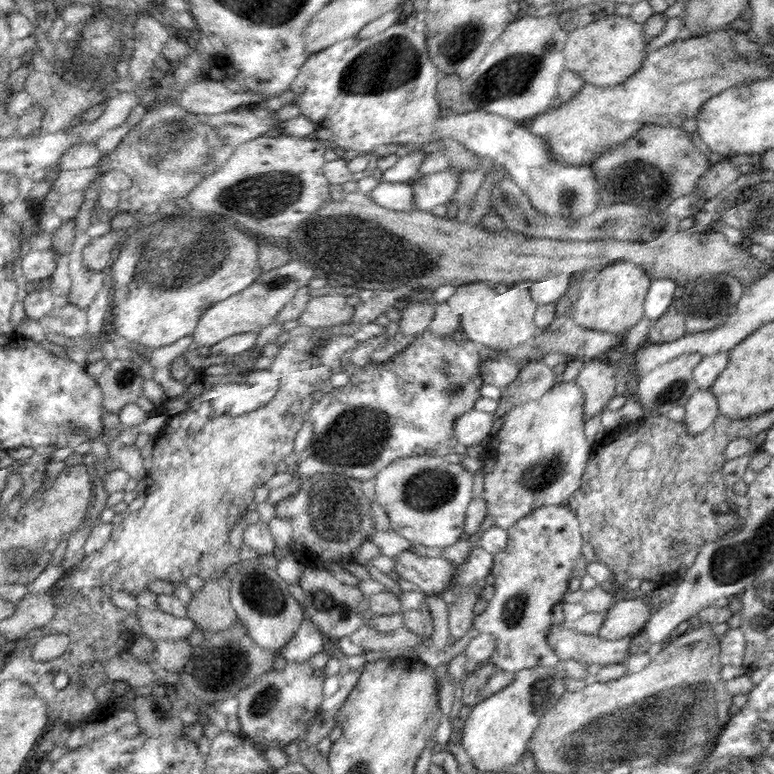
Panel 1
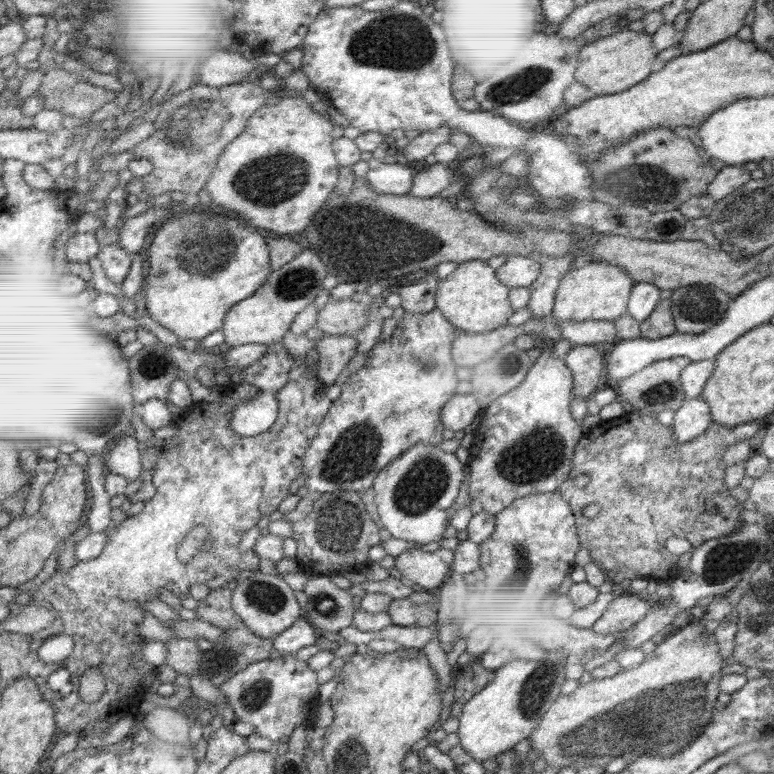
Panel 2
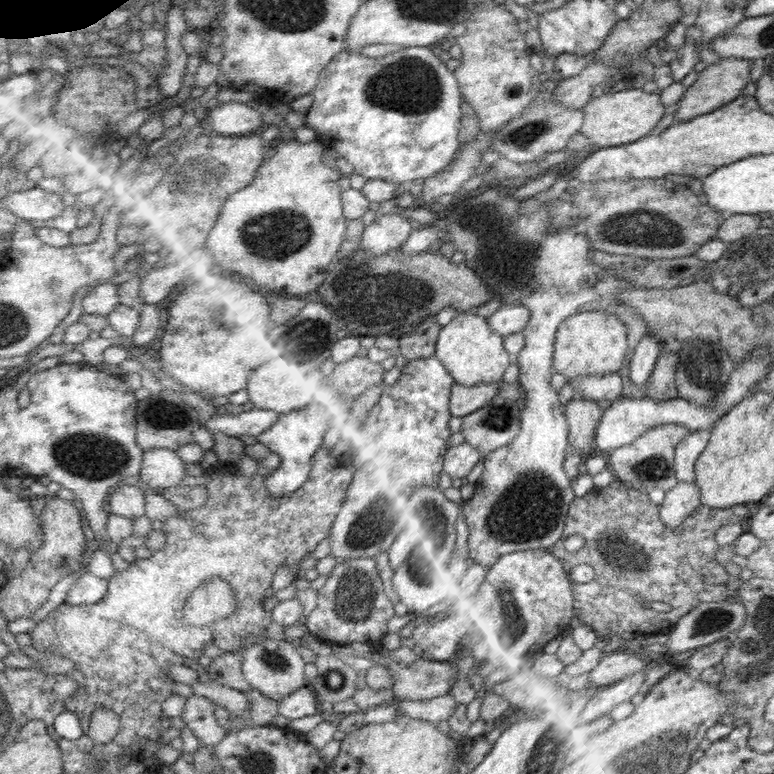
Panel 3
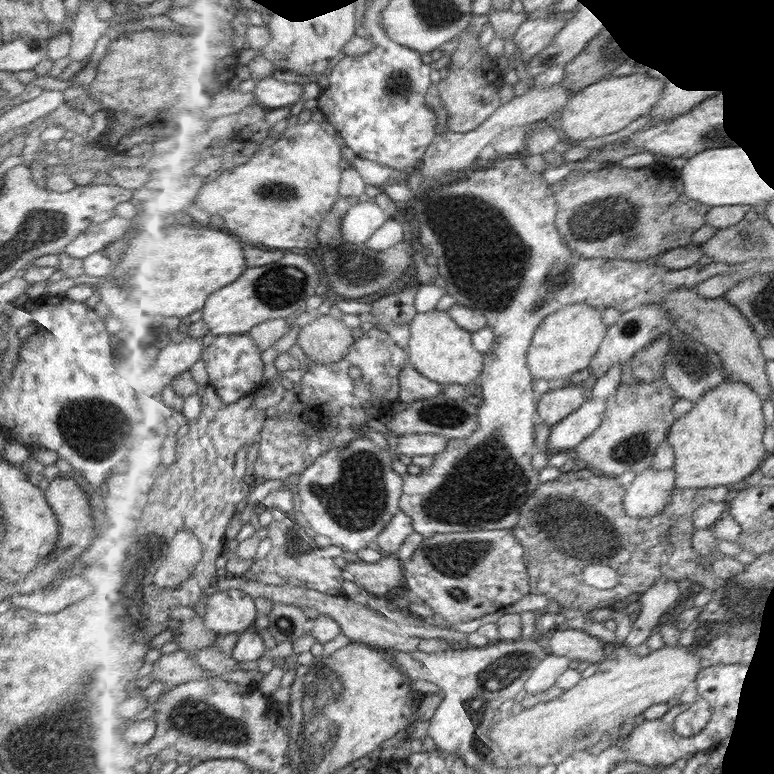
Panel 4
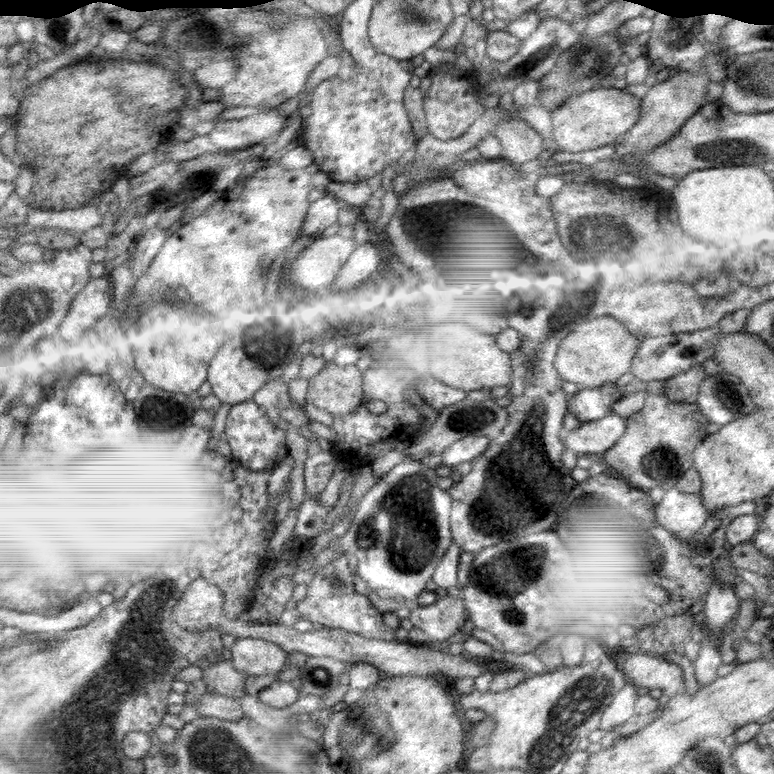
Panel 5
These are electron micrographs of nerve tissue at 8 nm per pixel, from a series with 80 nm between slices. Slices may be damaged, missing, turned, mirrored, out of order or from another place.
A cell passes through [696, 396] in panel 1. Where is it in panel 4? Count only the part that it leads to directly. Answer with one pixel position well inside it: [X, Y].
[648, 494]

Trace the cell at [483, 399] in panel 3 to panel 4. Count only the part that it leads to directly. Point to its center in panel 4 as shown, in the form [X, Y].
[413, 385]

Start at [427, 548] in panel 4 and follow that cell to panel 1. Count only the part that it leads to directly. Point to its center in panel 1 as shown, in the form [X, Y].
[532, 573]

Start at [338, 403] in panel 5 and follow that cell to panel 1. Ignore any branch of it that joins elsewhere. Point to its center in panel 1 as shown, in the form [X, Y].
[331, 310]

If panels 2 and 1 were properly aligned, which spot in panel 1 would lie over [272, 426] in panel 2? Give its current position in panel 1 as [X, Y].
[271, 402]

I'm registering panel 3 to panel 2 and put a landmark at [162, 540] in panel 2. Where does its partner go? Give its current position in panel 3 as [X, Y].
[169, 590]

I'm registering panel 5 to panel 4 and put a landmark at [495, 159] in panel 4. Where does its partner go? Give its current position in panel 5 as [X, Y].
[482, 164]

